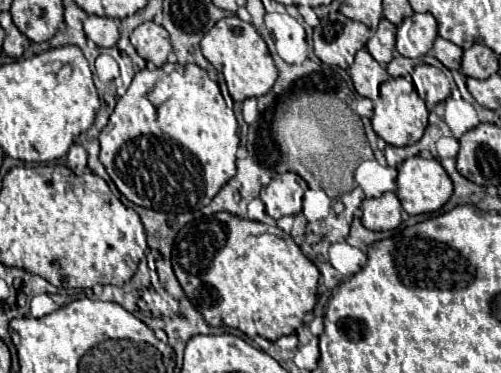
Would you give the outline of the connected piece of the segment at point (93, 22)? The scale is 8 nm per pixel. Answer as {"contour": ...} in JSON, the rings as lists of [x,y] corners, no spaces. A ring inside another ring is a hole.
{"contour":[[[88,16],[84,22],[84,32],[100,48],[112,48],[120,38],[114,18],[106,16]]]}

